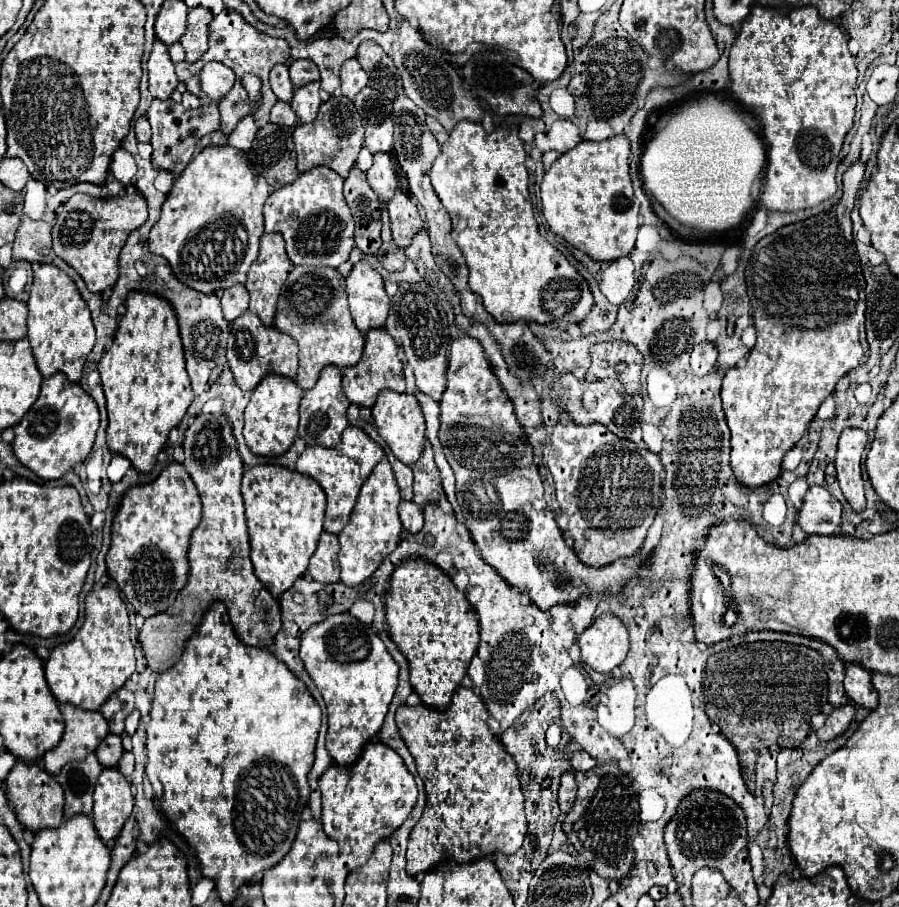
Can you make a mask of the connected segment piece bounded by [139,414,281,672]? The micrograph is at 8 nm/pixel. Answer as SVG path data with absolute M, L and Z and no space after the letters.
M199 414L185 430L183 450L183 466L199 490L203 518L191 534L189 580L185 588L177 594L171 610L147 618L139 632L139 642L143 646L147 664L155 672L163 672L179 660L185 640L193 634L193 628L199 624L201 616L213 600L221 600L227 606L235 634L247 646L271 646L275 634L281 628L279 600L273 598L253 574L253 564L249 558L245 508L239 490L243 462L239 458L231 422L223 414Z

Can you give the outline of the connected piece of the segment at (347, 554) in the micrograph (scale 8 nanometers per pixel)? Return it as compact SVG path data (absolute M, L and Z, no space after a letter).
M383 458L371 472L371 476L365 480L365 484L361 486L357 504L353 508L353 514L347 522L347 526L341 530L339 534L339 566L341 566L341 582L347 586L357 586L363 580L367 580L377 566L383 562L383 558L387 554L391 554L391 550L399 544L401 540L401 520L397 514L397 506L399 506L401 498L399 498L399 486L397 480L393 476L391 464L387 462L387 458Z

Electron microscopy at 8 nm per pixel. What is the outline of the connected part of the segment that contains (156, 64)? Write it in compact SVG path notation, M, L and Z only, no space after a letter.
M155 40L149 62L147 62L147 72L149 72L149 92L153 98L169 98L171 92L177 86L177 74L175 66L169 58L167 46L159 40Z

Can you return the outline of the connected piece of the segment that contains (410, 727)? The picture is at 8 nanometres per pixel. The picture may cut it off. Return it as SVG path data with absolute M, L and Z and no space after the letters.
M459 686L453 694L453 700L447 710L435 710L425 704L417 706L399 706L395 714L401 738L405 740L409 752L417 762L419 776L425 782L427 804L421 820L415 824L409 846L407 846L407 872L417 876L419 872L435 868L437 862L453 858L457 862L469 862L475 858L485 858L493 852L513 854L521 848L527 820L523 812L523 792L517 780L517 766L511 754L503 748L497 736L487 730L487 708L483 700L465 686Z

